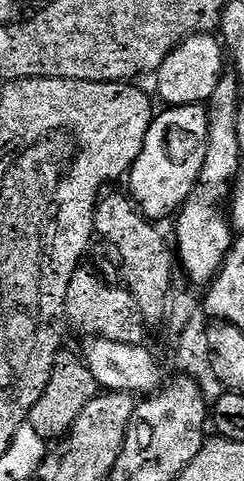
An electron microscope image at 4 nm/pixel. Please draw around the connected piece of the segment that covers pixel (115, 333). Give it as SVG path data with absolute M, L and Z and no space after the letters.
M82 266L71 278L67 286L67 302L65 314L70 325L82 328L85 332L93 332L94 337L101 337L115 343L144 345L147 321L139 310L139 302L129 293L128 288L118 286L106 277L98 274L92 267Z

